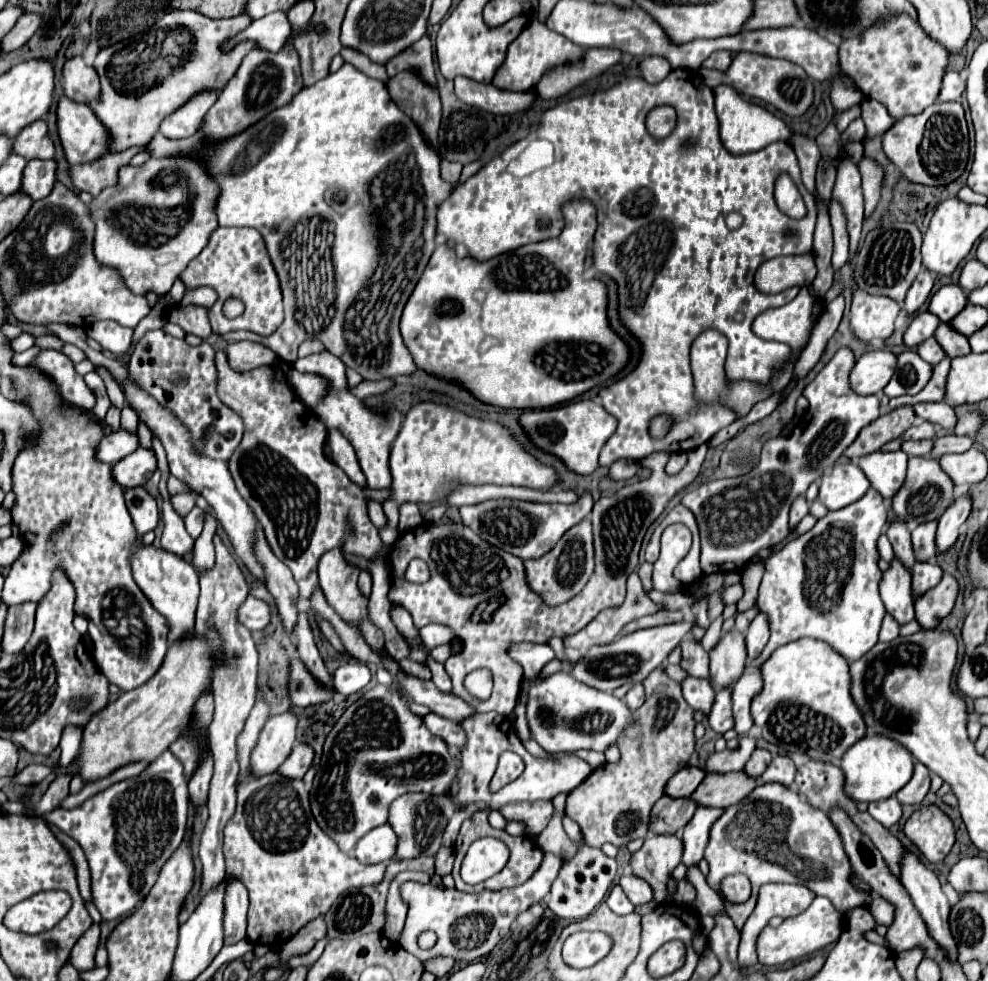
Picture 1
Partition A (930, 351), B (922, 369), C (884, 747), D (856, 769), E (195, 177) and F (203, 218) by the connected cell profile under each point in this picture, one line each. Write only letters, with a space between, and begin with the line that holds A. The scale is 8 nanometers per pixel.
A
B
C D
E F

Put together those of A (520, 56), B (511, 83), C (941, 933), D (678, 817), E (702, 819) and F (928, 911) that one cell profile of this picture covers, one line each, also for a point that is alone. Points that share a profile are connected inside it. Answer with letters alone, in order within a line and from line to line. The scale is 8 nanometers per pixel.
A B
C F
D
E

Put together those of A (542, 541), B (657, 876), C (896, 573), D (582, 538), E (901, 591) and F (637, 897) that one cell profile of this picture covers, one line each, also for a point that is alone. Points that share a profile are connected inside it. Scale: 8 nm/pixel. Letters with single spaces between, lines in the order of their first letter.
A
B
C E
D
F

